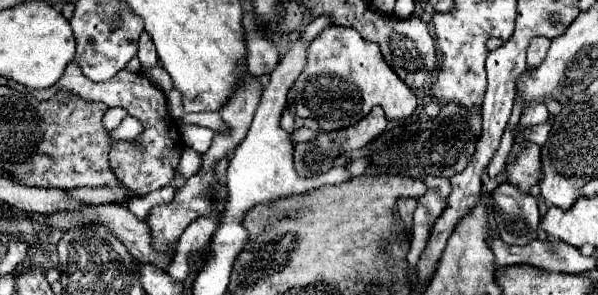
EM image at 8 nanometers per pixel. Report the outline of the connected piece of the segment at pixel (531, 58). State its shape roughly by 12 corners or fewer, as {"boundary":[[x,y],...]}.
{"boundary":[[533,38],[527,48],[527,64],[539,66],[549,50],[549,38]]}

